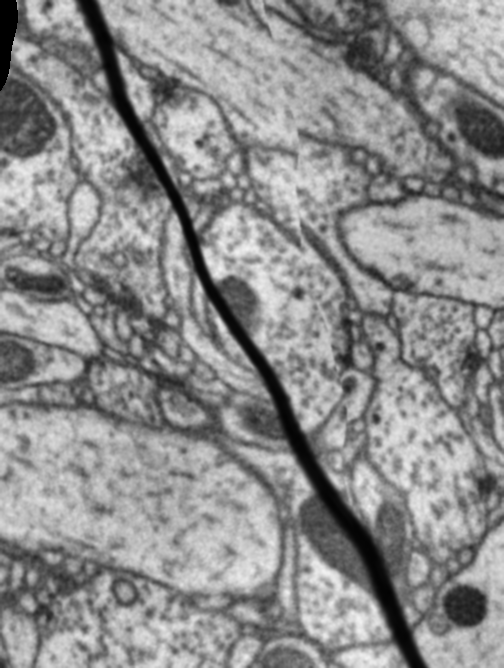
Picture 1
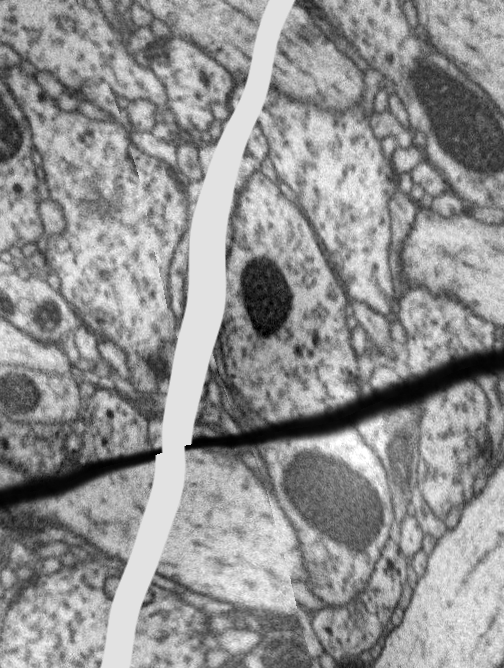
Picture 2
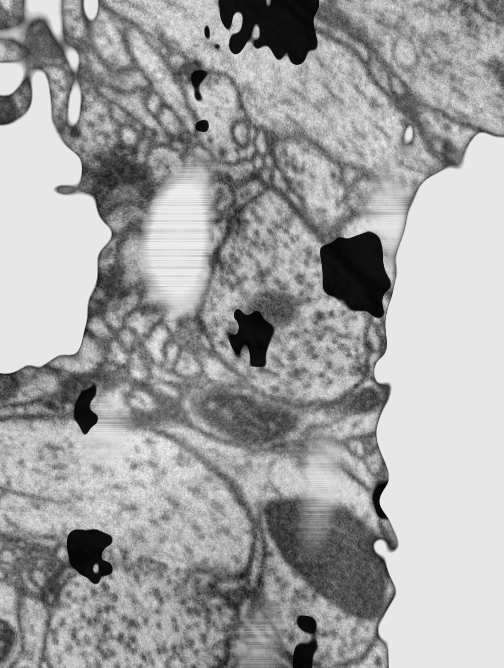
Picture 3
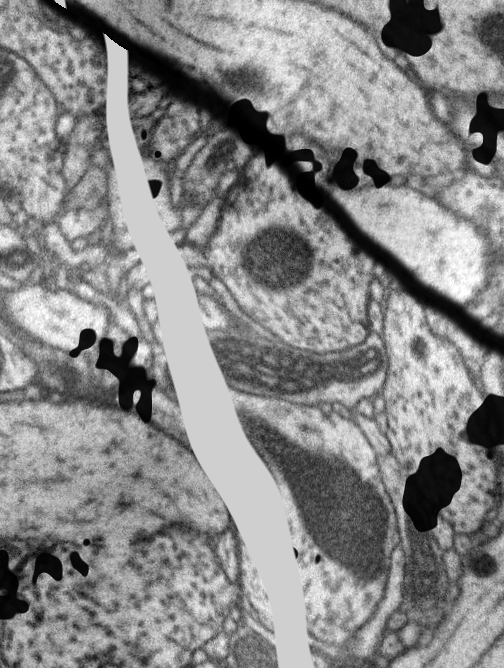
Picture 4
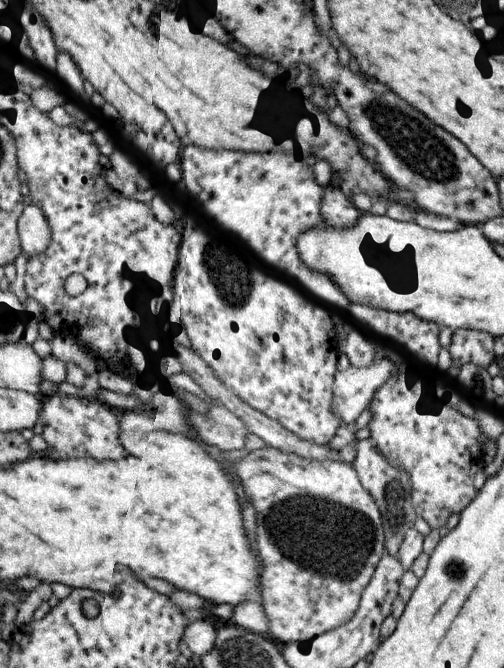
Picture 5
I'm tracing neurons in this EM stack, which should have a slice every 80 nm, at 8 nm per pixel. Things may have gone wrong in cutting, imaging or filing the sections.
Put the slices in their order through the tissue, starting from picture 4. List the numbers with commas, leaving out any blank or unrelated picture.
4, 3, 1, 5, 2

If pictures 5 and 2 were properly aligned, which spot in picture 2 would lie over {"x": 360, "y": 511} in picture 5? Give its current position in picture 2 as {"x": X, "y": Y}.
{"x": 365, "y": 480}

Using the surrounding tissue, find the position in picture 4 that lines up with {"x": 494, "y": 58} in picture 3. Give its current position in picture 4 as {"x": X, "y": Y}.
{"x": 503, "y": 21}

